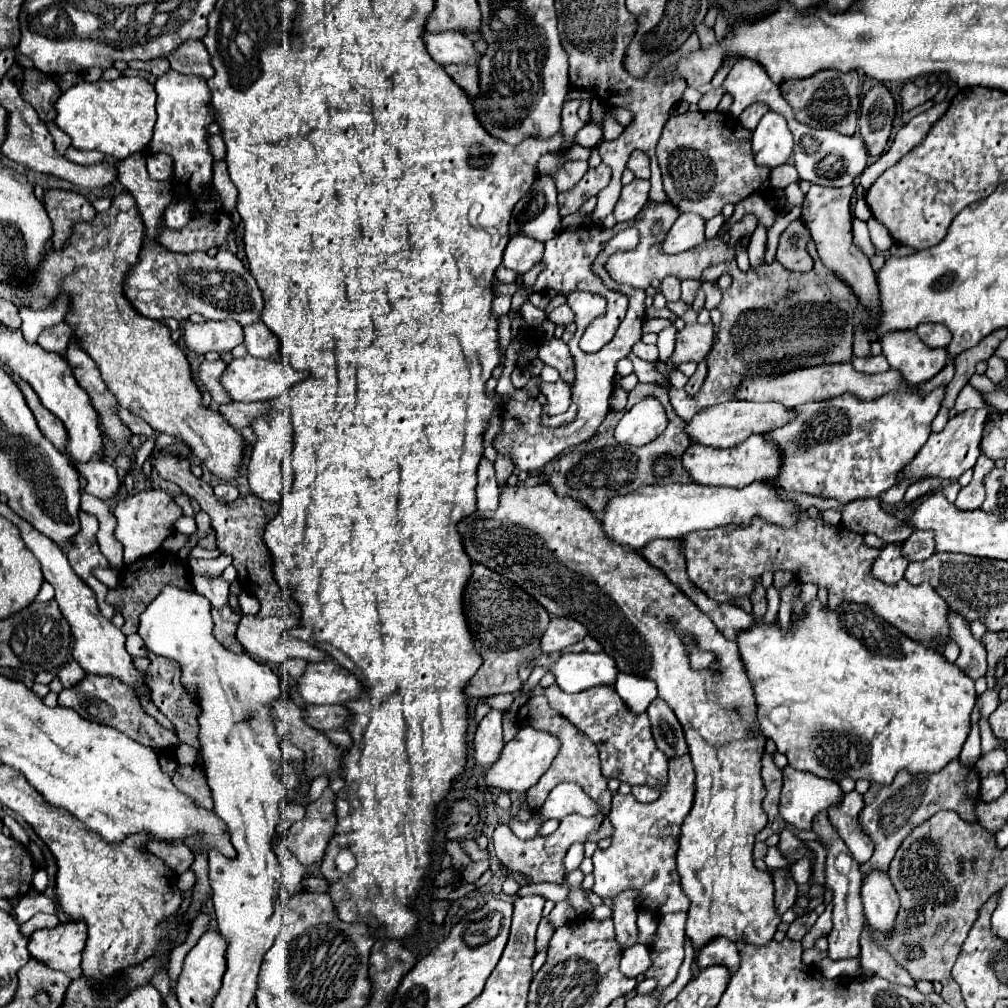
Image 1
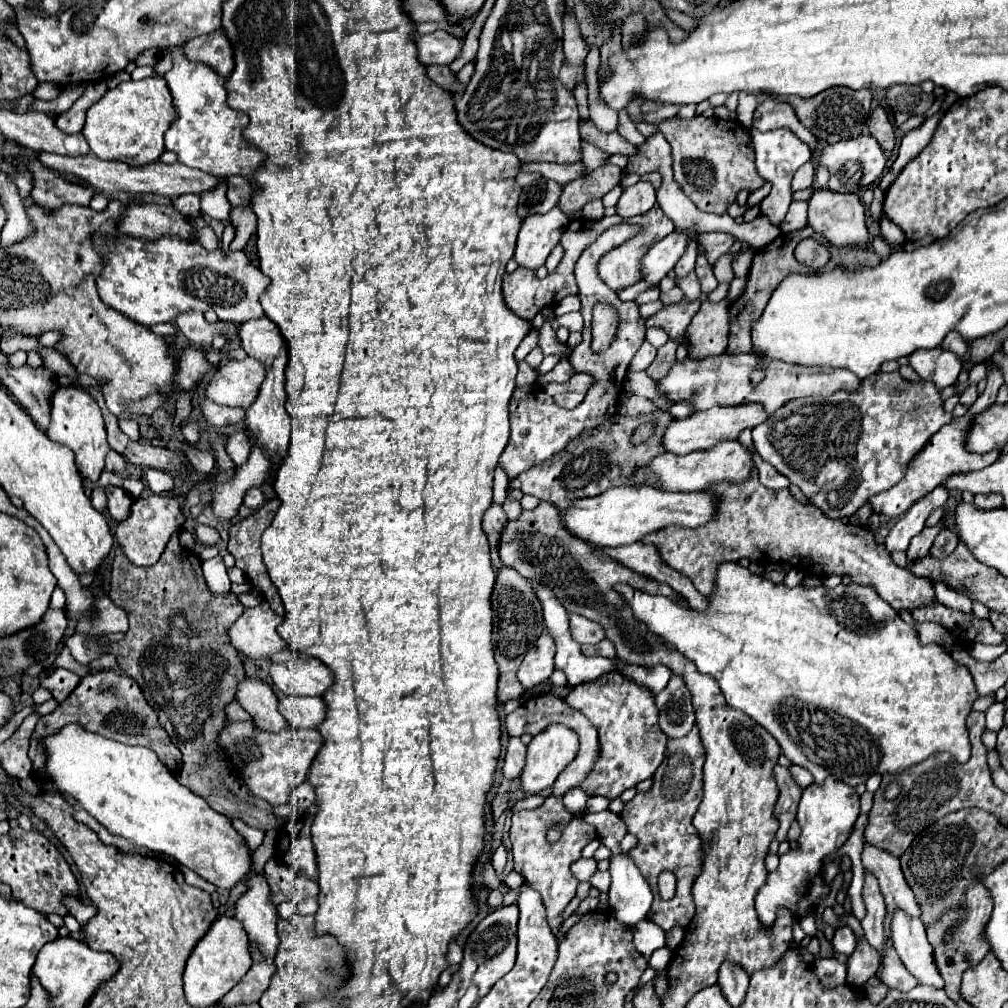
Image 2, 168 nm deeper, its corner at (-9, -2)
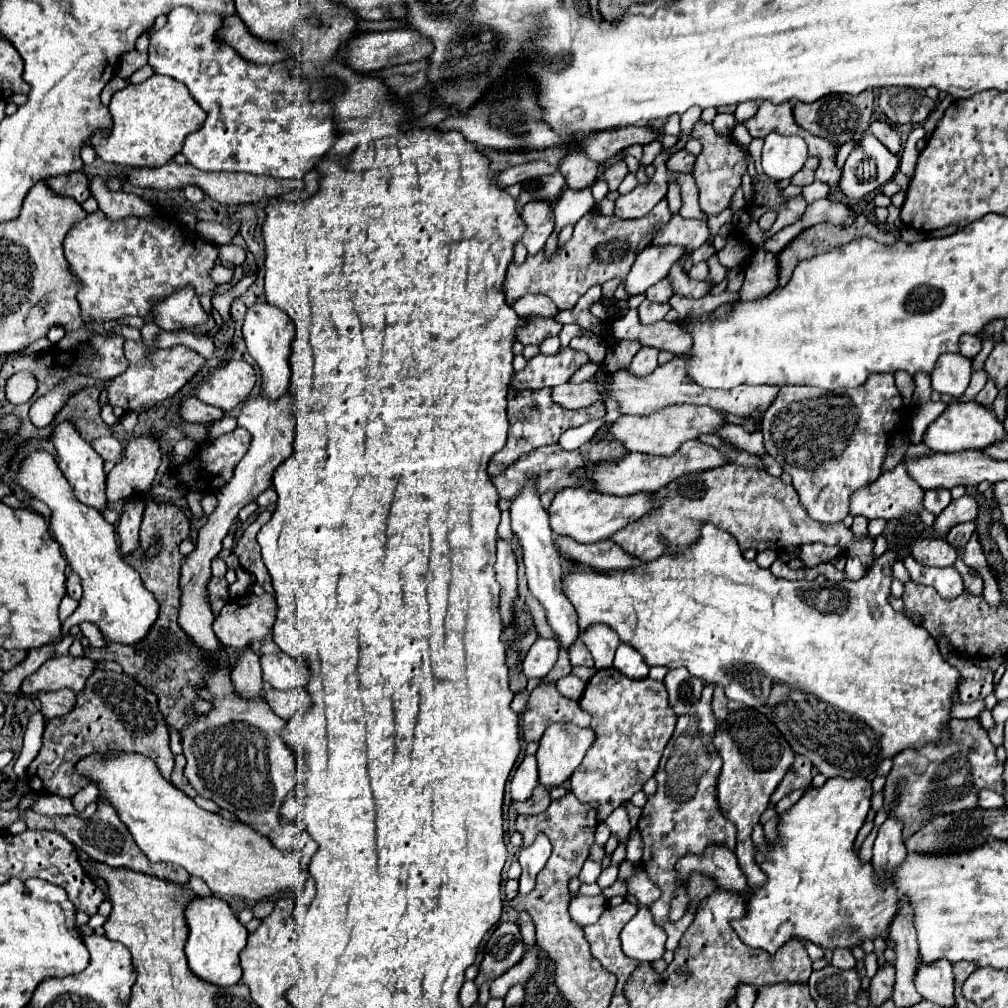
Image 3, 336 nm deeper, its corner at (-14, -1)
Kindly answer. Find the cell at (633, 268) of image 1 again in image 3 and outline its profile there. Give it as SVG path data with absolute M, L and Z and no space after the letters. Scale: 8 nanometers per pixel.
M662 199L648 217L630 221L630 219L620 219L616 215L606 217L598 209L588 211L576 225L574 225L574 235L564 247L556 251L552 259L546 259L544 253L540 255L528 255L522 265L512 263L506 273L506 283L504 283L504 295L506 303L514 305L520 297L528 293L542 293L548 295L558 309L572 309L574 303L594 285L602 285L610 279L620 279L624 281L626 275L630 273L630 267L636 259L634 251L626 251L626 227L652 227L652 233L648 233L640 249L650 243L650 235L658 233L660 227L664 227L670 221L670 211L666 199Z

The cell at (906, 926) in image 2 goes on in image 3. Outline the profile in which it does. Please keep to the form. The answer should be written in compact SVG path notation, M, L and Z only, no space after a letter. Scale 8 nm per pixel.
M920 959L916 967L914 985L918 993L934 1003L944 1003L944 1007L954 1005L954 979L952 979L952 963L948 959L938 959L934 963L926 963Z

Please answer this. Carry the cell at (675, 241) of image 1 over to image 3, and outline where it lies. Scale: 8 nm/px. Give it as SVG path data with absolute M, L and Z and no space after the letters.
M648 245L634 261L628 279L624 281L630 295L644 293L648 287L668 275L668 269L684 255L682 247L676 245Z

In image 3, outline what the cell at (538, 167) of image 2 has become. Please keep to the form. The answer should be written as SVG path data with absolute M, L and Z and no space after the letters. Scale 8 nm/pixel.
M526 161L526 163L514 165L514 167L508 167L506 171L502 171L498 177L498 185L508 187L518 181L526 181L526 179L532 179L538 175L552 175L556 171L558 171L558 167L554 167L546 161Z

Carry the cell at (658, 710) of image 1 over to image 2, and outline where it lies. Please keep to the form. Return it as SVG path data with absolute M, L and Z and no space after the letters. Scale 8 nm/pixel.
M671 676L669 684L655 696L655 702L659 708L659 726L669 738L681 738L693 728L691 694L681 676Z

